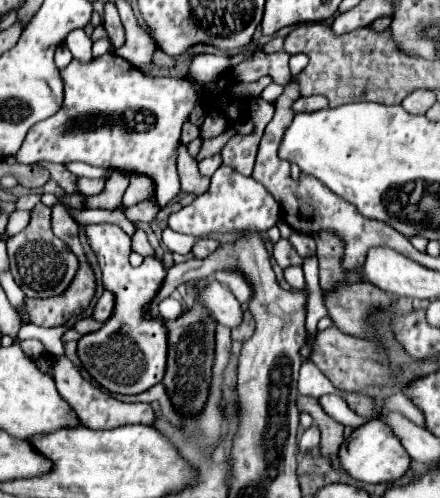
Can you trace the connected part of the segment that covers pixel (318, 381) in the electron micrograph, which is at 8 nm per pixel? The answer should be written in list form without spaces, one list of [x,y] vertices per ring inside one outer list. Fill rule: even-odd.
[[[304,362],[298,378],[298,392],[304,396],[320,398],[324,394],[334,394],[336,388],[332,386],[332,382],[326,380],[326,376],[312,362]]]

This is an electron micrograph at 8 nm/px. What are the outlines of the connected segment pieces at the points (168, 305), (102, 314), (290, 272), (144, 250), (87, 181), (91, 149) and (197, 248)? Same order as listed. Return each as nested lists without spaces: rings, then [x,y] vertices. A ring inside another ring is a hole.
[[[170,296],[158,304],[158,312],[160,312],[160,316],[166,318],[166,320],[176,320],[176,318],[180,318],[180,316],[184,314],[182,304],[180,304],[178,300],[170,298]]]
[[[104,292],[92,310],[92,320],[104,322],[112,314],[112,294]]]
[[[286,268],[284,278],[286,278],[286,282],[288,282],[292,288],[296,288],[296,290],[302,290],[302,286],[306,286],[302,268]]]
[[[136,228],[134,236],[132,236],[132,252],[138,252],[142,256],[154,256],[154,250],[150,248],[148,240],[144,238],[144,230]]]
[[[78,178],[76,186],[78,186],[78,190],[80,190],[82,194],[86,194],[86,196],[98,194],[98,192],[102,192],[102,188],[104,188],[104,178],[98,178],[98,180],[92,180],[92,178]]]
[[[104,54],[82,64],[72,60],[62,72],[64,104],[50,116],[34,124],[16,154],[20,164],[38,162],[86,162],[100,168],[146,174],[154,180],[156,202],[164,208],[178,192],[176,148],[182,124],[202,100],[202,84],[188,78],[150,76],[116,54]]]
[[[196,240],[194,248],[192,248],[192,254],[194,254],[196,258],[206,258],[206,256],[210,256],[218,246],[220,246],[218,240]]]

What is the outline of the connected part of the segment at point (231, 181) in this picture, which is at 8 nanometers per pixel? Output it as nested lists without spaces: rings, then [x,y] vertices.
[[[220,166],[210,180],[210,188],[200,194],[192,204],[170,214],[168,228],[180,234],[190,234],[194,238],[204,238],[208,234],[228,234],[228,232],[264,232],[280,220],[280,206],[272,200],[272,194],[252,178],[240,172]]]

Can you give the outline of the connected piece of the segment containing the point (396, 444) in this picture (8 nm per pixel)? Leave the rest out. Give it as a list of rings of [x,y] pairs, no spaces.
[[[370,420],[364,426],[356,428],[348,440],[340,446],[340,466],[344,472],[348,472],[352,478],[362,482],[394,482],[400,480],[410,470],[410,456],[404,450],[400,438],[392,434],[392,428],[388,428],[380,420]]]

